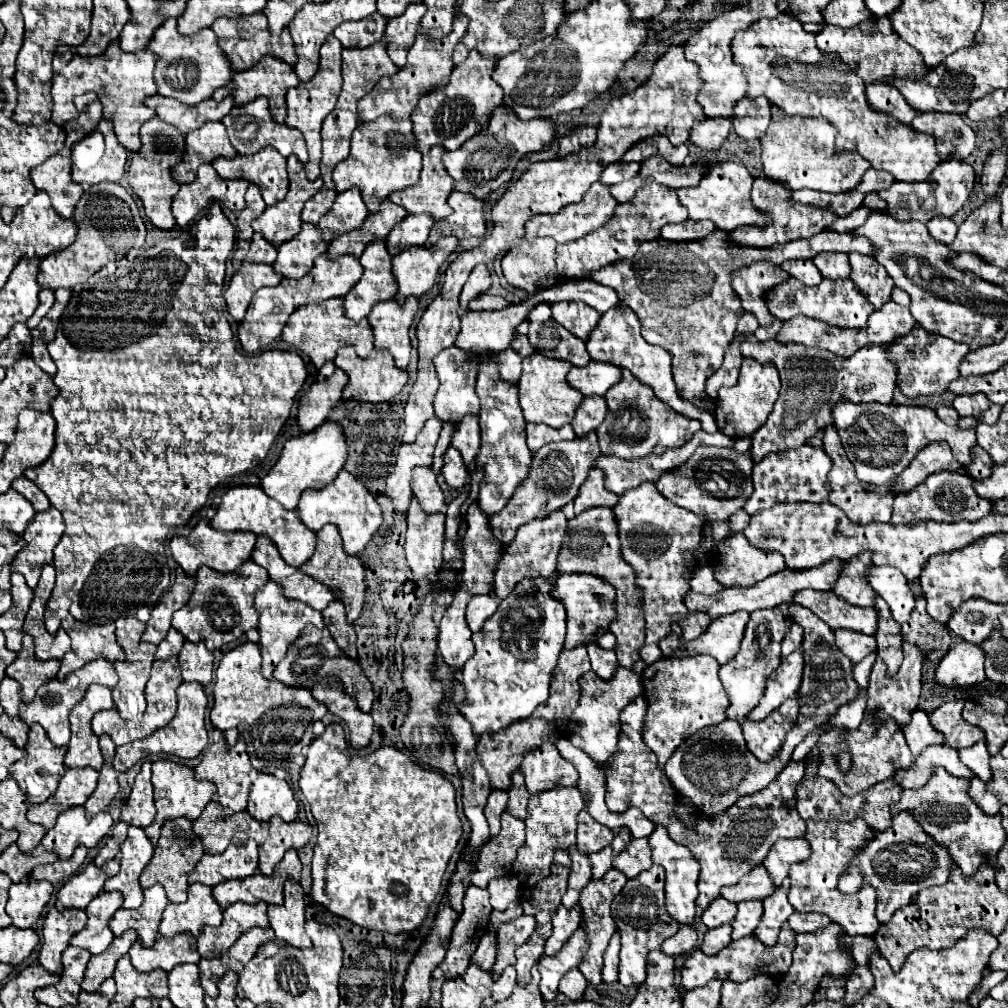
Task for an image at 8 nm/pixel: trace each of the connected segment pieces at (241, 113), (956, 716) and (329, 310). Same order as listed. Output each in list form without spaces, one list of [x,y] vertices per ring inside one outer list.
[[[256,97],[254,101],[242,105],[242,107],[234,107],[226,117],[224,117],[224,125],[228,129],[228,137],[232,147],[238,151],[238,155],[252,155],[258,153],[264,147],[274,147],[278,149],[284,157],[288,155],[296,155],[302,163],[308,161],[308,151],[306,151],[306,141],[304,135],[288,125],[280,125],[272,119],[270,109],[268,109],[268,99],[266,97]]]
[[[966,699],[948,701],[930,715],[930,723],[934,725],[936,731],[944,733],[946,745],[952,749],[972,747],[976,741],[982,741],[986,735],[982,729],[976,729],[974,725],[964,721],[962,717],[964,705],[966,705]]]
[[[332,297],[332,299],[322,301],[318,305],[298,307],[290,315],[290,319],[282,331],[282,339],[286,343],[292,343],[294,347],[298,347],[302,353],[306,353],[310,357],[310,361],[314,363],[314,367],[322,367],[324,363],[332,361],[336,357],[336,351],[342,345],[354,345],[356,353],[360,357],[368,357],[370,351],[374,349],[372,325],[368,323],[368,319],[362,319],[362,323],[348,321],[348,317],[344,313],[344,299],[342,297]]]

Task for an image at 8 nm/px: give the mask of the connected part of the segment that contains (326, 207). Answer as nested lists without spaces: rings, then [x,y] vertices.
[[[324,181],[324,187],[304,205],[302,211],[302,221],[310,221],[310,223],[318,223],[318,219],[322,215],[326,215],[330,211],[330,207],[334,205],[336,199],[336,185],[334,181]]]

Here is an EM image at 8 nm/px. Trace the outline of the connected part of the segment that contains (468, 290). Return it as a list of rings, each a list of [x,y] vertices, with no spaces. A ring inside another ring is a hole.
[[[474,267],[474,271],[470,273],[462,293],[460,293],[460,309],[468,311],[470,309],[470,301],[482,293],[486,293],[492,285],[492,277],[490,271],[486,267]]]

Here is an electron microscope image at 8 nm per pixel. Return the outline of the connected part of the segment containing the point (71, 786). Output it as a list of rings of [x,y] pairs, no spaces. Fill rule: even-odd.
[[[92,767],[66,769],[58,791],[40,805],[28,805],[28,821],[40,823],[46,829],[54,825],[56,817],[72,805],[84,805],[98,781],[98,771]]]

